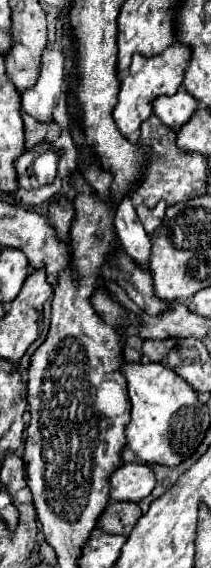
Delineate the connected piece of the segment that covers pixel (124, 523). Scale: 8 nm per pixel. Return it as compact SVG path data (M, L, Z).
M111 502L103 516L99 518L99 528L109 534L129 536L137 518L141 516L141 508L135 502Z

